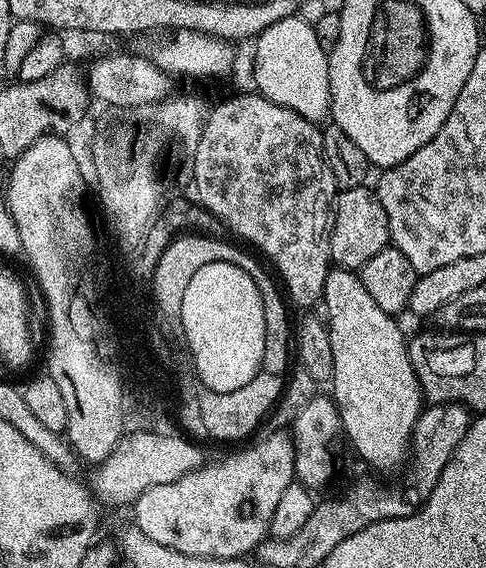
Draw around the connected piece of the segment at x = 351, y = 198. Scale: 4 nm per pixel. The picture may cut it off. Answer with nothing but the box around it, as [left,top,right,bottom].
[329,184,390,271]

